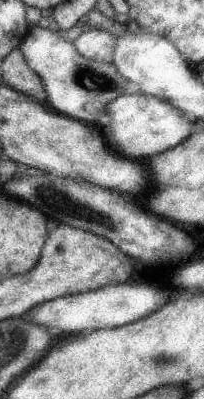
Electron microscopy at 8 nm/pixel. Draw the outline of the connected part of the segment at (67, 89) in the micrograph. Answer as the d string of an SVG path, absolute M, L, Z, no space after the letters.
M38 26L31 27L17 47L26 65L40 77L50 109L88 125L106 125L104 105L124 94L127 82L114 64L86 59L59 33Z

